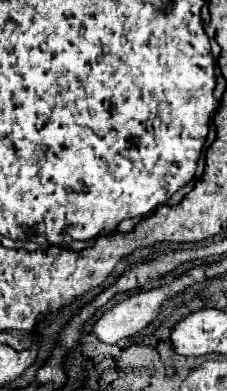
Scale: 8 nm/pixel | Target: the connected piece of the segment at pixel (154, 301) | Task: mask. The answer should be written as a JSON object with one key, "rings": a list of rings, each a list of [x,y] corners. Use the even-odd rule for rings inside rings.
{"rings":[[[200,266],[199,269],[193,267],[181,276],[176,277],[171,283],[167,283],[167,285],[161,285],[161,287],[157,287],[157,289],[149,289],[149,291],[139,291],[139,293],[135,293],[135,295],[123,299],[121,303],[113,305],[107,313],[103,313],[101,319],[97,319],[97,321],[93,323],[93,335],[95,335],[99,341],[103,341],[103,343],[117,343],[117,341],[121,341],[121,339],[127,339],[127,337],[135,335],[137,331],[141,331],[147,323],[151,323],[151,321],[157,317],[157,309],[159,309],[159,305],[161,305],[161,301],[163,301],[165,297],[171,297],[171,295],[180,293],[187,287],[204,281],[205,278],[205,266]]]}

